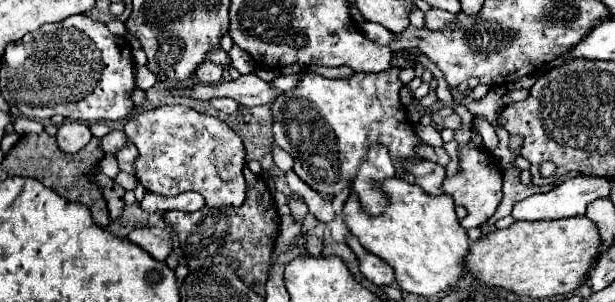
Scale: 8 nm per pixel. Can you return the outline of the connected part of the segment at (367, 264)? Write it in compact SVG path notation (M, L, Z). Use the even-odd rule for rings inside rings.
M352 236L352 238L348 240L348 244L350 244L350 248L354 250L354 254L356 254L358 260L360 260L360 270L362 270L362 274L364 274L370 282L374 282L376 286L390 286L390 284L394 282L394 270L392 270L384 260L380 260L380 258L374 256L372 252L368 252L368 250L358 242L356 236Z

